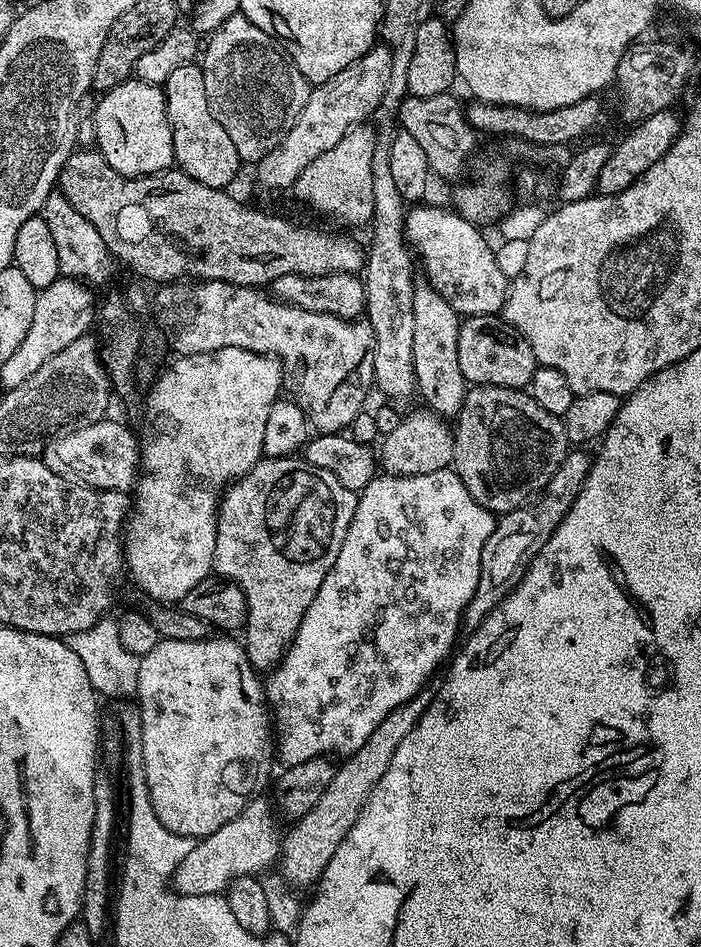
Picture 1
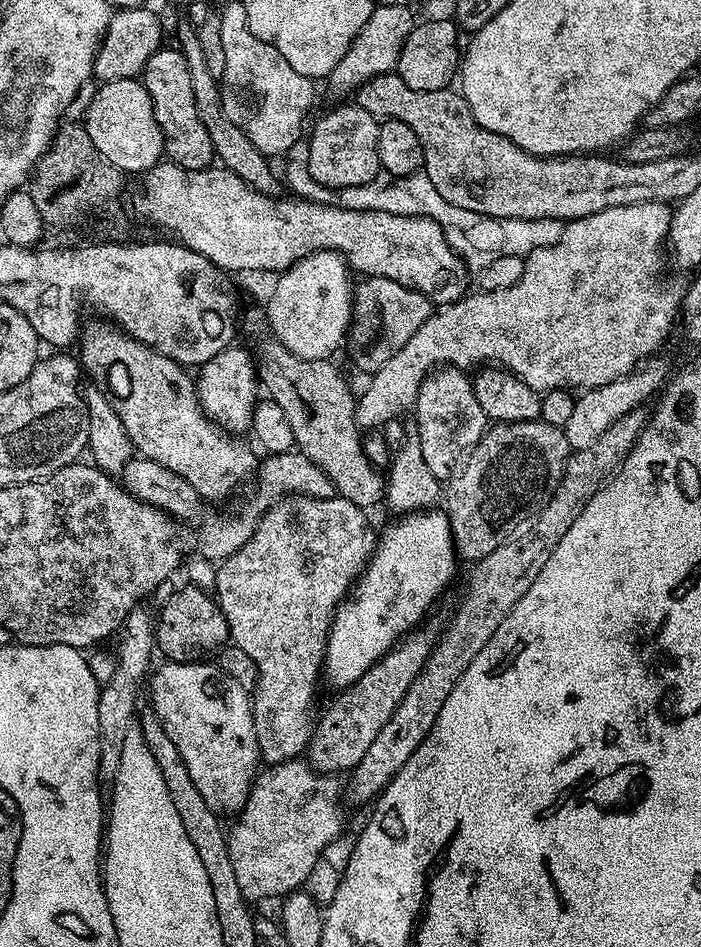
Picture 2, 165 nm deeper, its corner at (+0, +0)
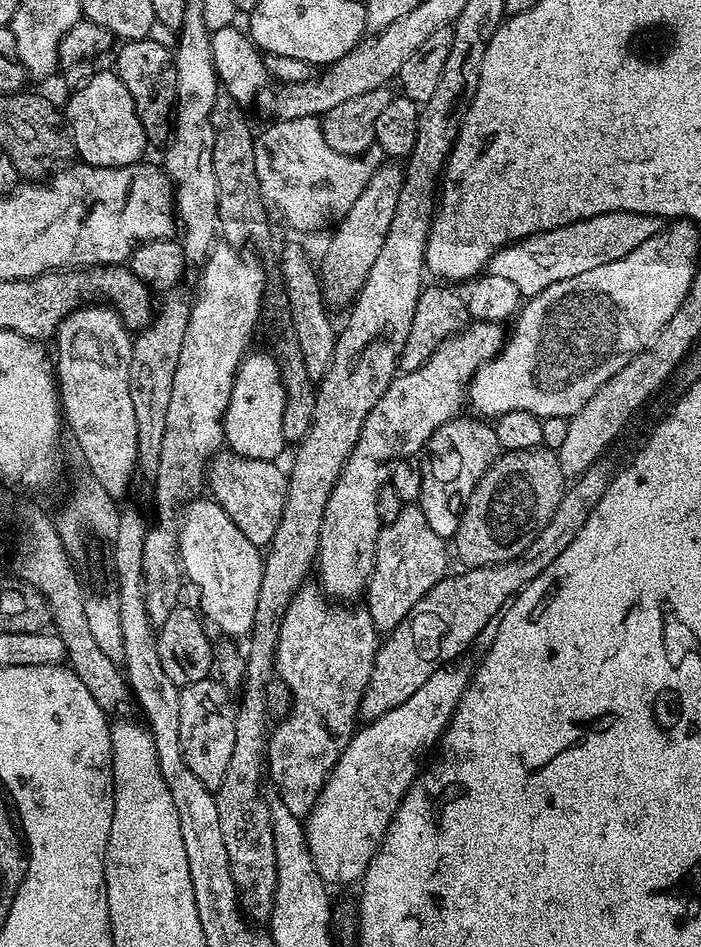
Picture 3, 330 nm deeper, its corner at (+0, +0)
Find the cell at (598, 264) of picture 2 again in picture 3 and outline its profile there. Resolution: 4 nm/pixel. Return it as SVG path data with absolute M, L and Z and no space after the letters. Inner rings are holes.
M478 320L469 323L468 327L463 332L457 332L455 336L446 338L438 346L438 350L434 350L434 354L430 354L430 358L422 366L418 366L416 370L410 370L409 372L400 372L393 376L390 386L386 386L386 392L382 394L382 398L378 398L378 402L374 402L374 410L370 410L370 414L366 414L366 422L362 426L362 434L358 434L358 442L354 446L354 450L350 454L350 458L342 466L342 474L338 478L338 482L334 482L334 490L330 490L330 498L326 498L326 514L322 514L322 530L320 531L320 545L316 551L316 558L318 561L318 572L320 568L320 580L318 579L319 587L322 589L325 596L331 598L336 602L356 602L356 600L365 595L368 580L372 577L372 571L374 570L374 558L376 557L376 543L378 542L378 534L382 527L381 520L377 511L377 499L378 490L382 489L382 486L389 483L392 479L392 467L398 460L406 460L415 457L417 454L427 445L429 438L434 434L434 430L440 424L444 424L447 420L453 419L461 411L461 404L465 401L466 393L468 390L468 384L472 381L473 374L484 365L487 360L492 360L500 352L500 349L504 347L504 341L506 339L506 332L500 324L491 324L485 320Z

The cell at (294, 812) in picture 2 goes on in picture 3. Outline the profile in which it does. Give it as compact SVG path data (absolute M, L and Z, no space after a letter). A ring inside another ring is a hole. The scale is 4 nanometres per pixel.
M449 662L434 674L430 674L428 681L418 690L414 690L414 694L410 694L410 698L406 698L402 706L383 712L378 719L367 721L366 726L353 732L346 750L342 750L328 781L324 783L324 789L318 794L314 806L303 821L314 866L320 877L329 885L355 885L363 877L368 863L372 861L374 854L380 851L380 841L384 839L390 822L396 816L402 798L422 771L420 759L427 754L428 747L431 744L433 747L448 729L454 710L462 694L468 689L469 679L470 668L467 668L464 662Z

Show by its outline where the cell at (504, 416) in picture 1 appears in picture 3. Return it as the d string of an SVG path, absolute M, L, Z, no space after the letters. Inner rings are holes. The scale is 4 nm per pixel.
M541 446L504 452L497 456L470 494L468 503L464 505L464 513L460 516L460 525L454 537L454 552L460 555L461 565L481 568L518 558L554 518L554 510L558 510L558 502L562 502L565 491L566 477L562 474L562 466L553 449Z

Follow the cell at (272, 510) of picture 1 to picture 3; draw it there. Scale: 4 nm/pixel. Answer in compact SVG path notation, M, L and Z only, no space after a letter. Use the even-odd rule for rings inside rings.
M308 582L299 588L296 597L284 611L276 643L275 675L284 679L289 687L292 708L287 716L277 723L280 725L277 728L275 725L271 729L266 772L274 786L278 786L278 794L282 802L286 802L286 810L290 810L290 814L301 818L307 817L318 794L324 789L324 783L328 781L328 776L338 762L342 750L346 750L353 732L357 731L362 694L374 670L377 647L378 633L367 607L333 606L329 597L325 596L315 583Z

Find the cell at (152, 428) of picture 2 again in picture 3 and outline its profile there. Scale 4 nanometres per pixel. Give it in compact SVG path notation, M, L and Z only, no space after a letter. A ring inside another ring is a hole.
M220 450L211 457L206 472L210 488L212 484L211 499L230 514L230 522L234 522L234 526L238 526L238 530L242 530L242 534L246 534L246 538L250 538L250 542L259 549L272 543L274 530L278 530L278 522L282 522L282 510L286 506L288 474L278 465L276 460L246 458L231 450Z

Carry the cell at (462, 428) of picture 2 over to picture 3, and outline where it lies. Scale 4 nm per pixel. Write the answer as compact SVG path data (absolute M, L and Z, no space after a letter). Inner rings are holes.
M457 415L436 427L423 453L424 460L422 459L418 506L422 514L426 514L426 522L430 522L430 530L445 538L455 537L470 494L502 452L498 434L491 423L464 415Z

